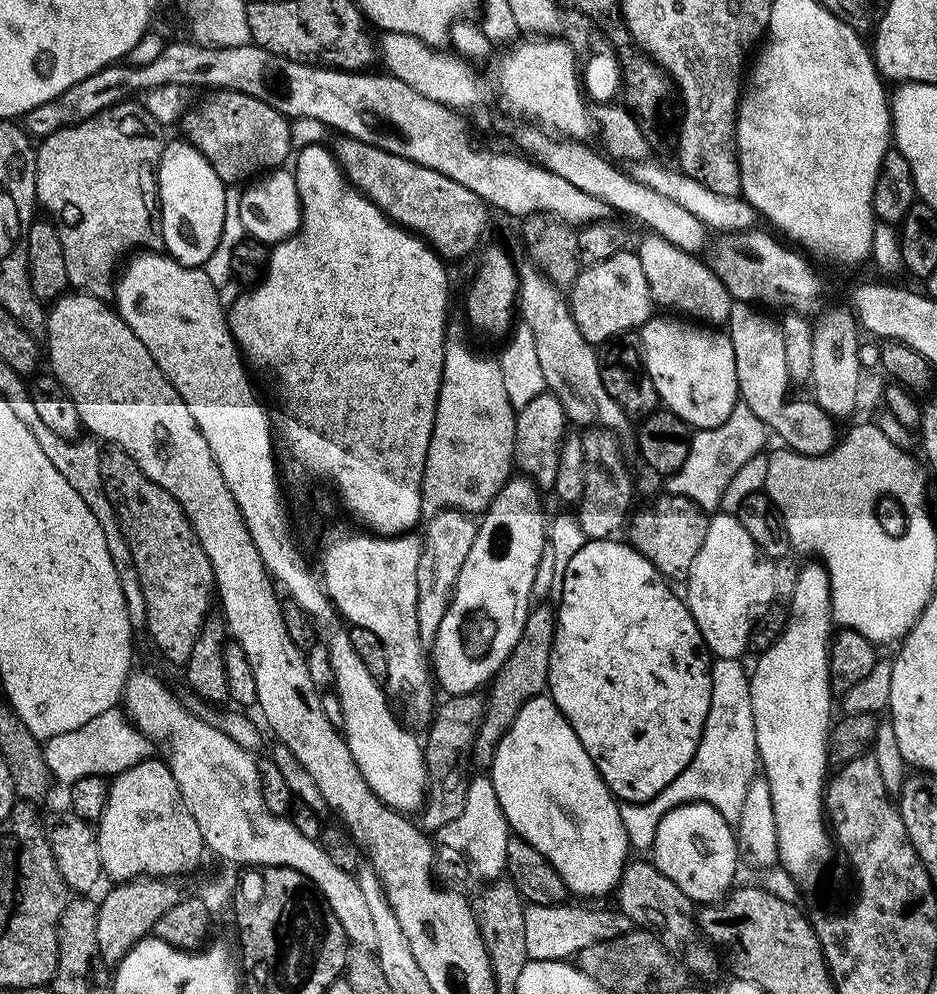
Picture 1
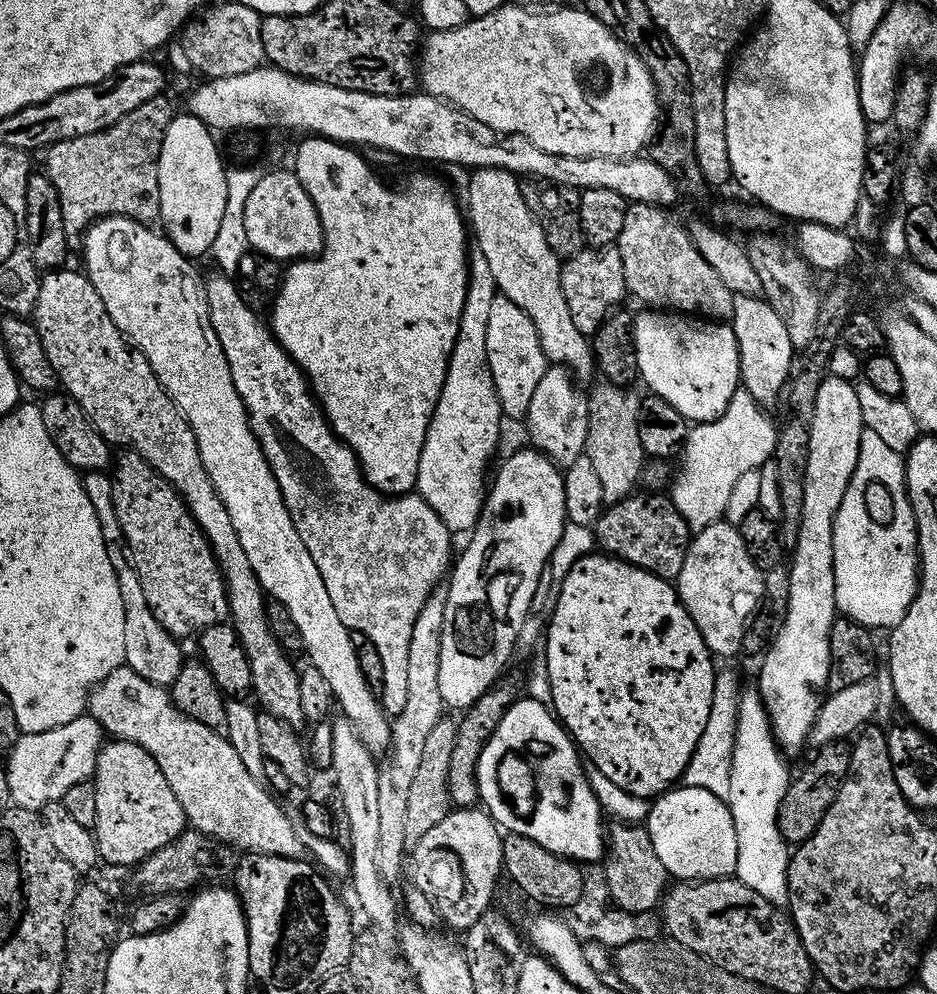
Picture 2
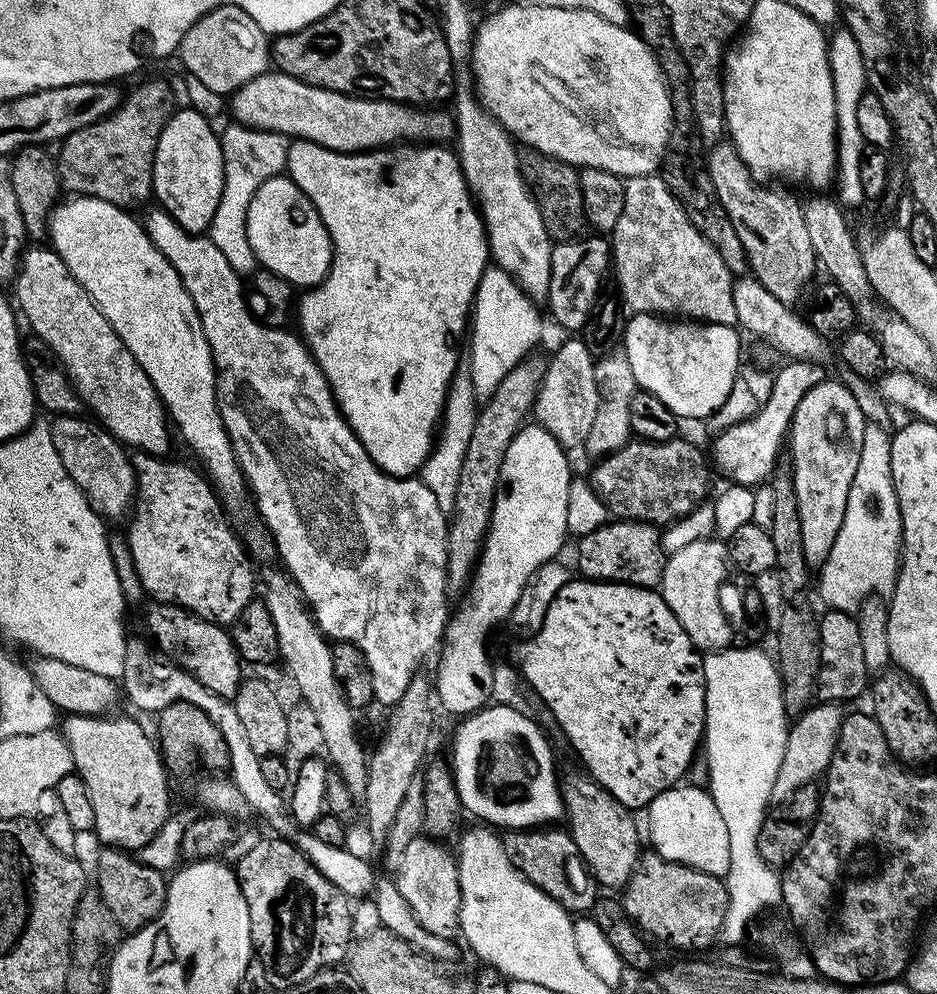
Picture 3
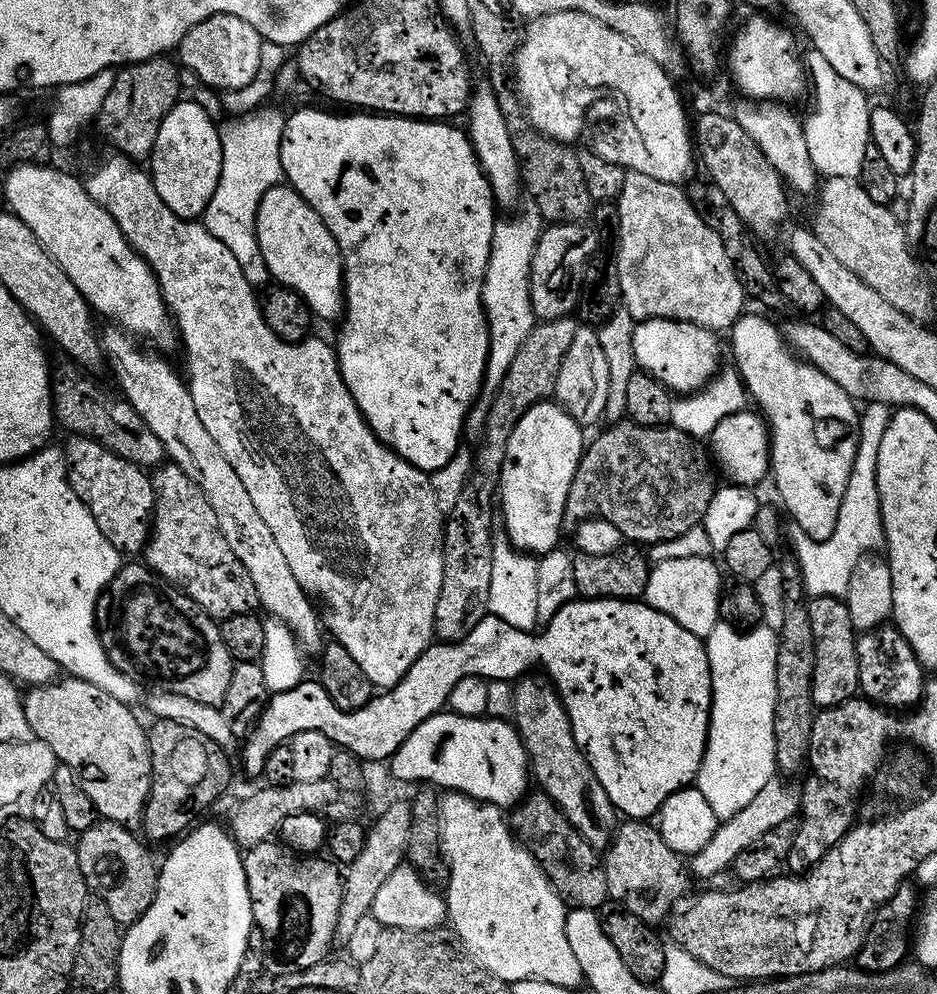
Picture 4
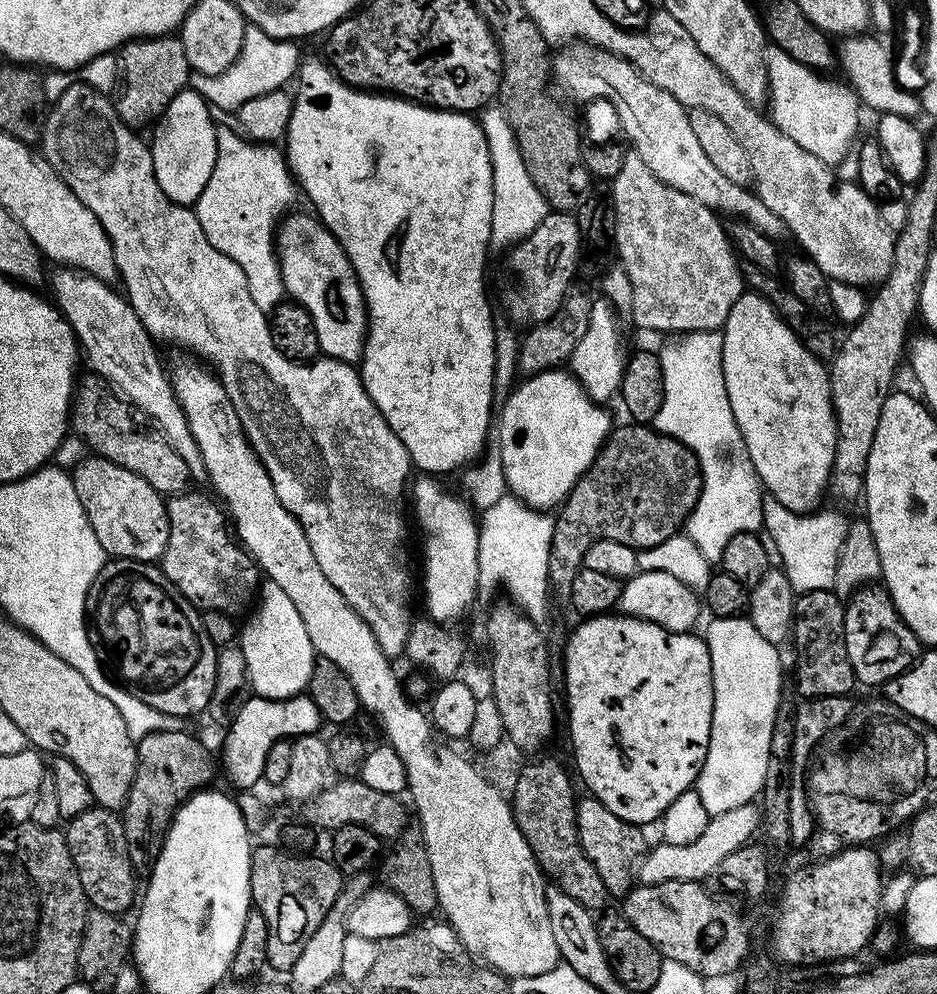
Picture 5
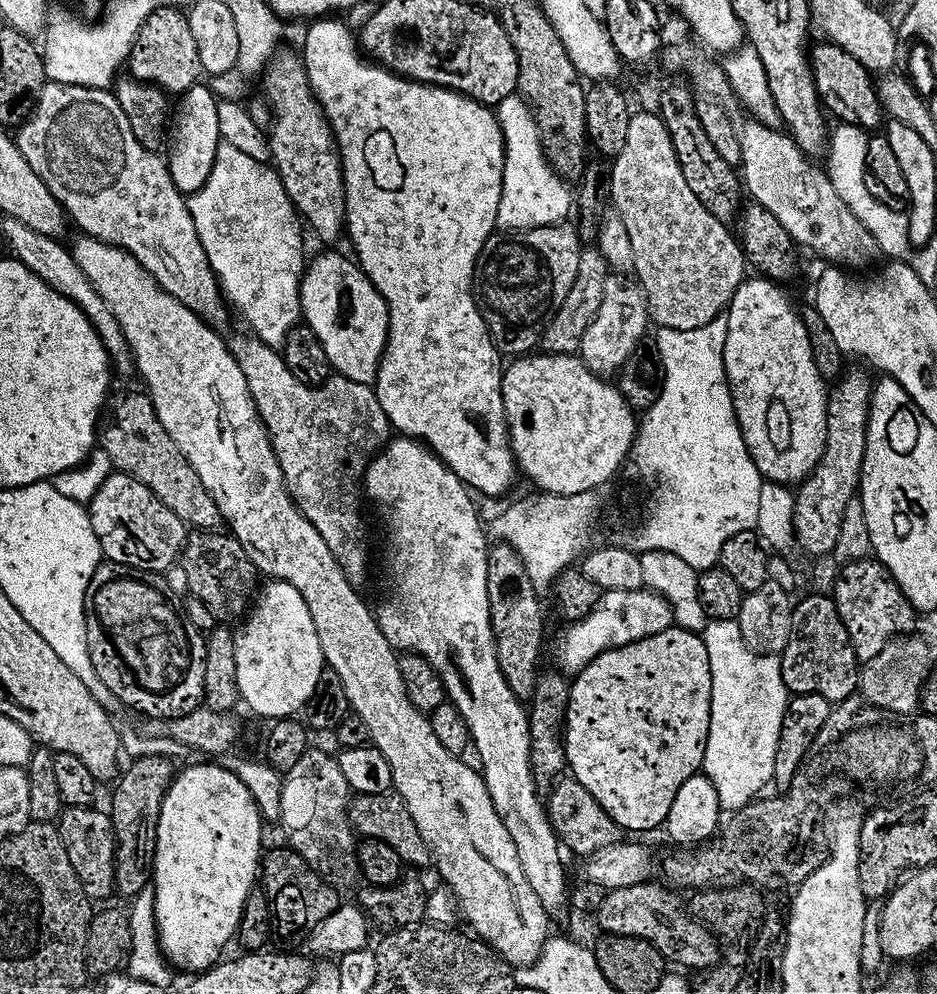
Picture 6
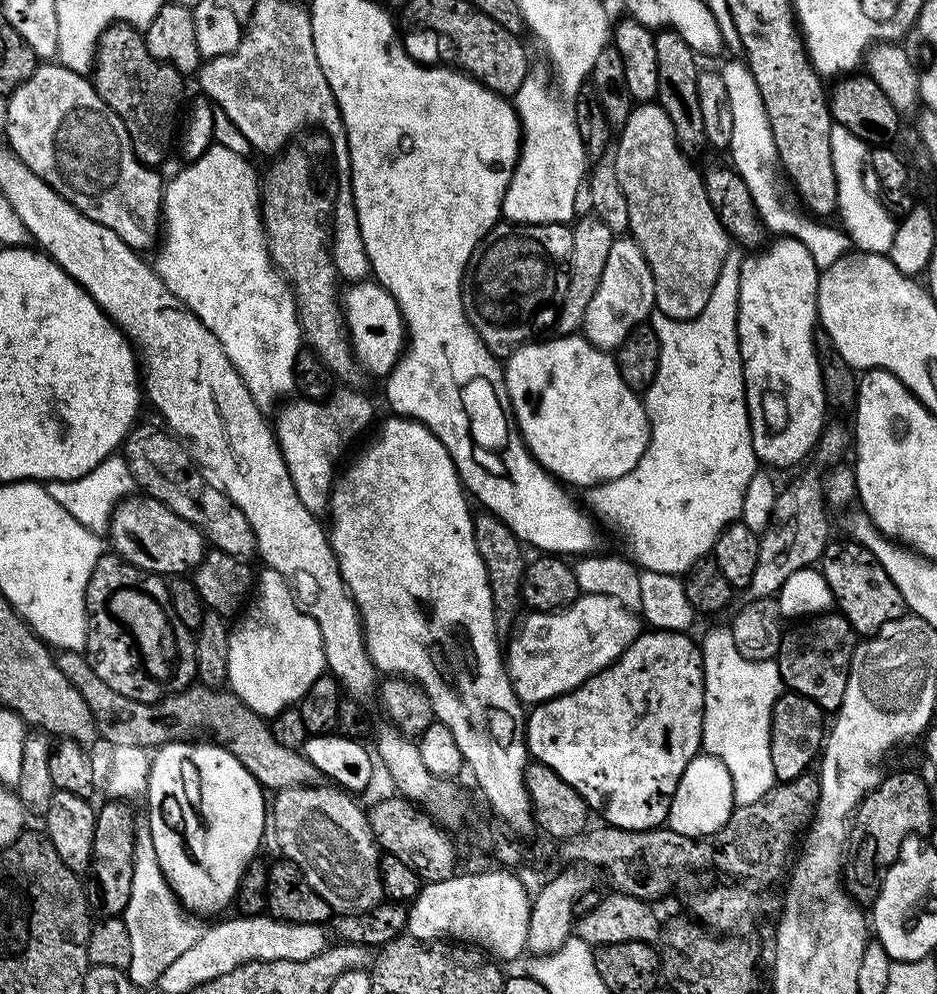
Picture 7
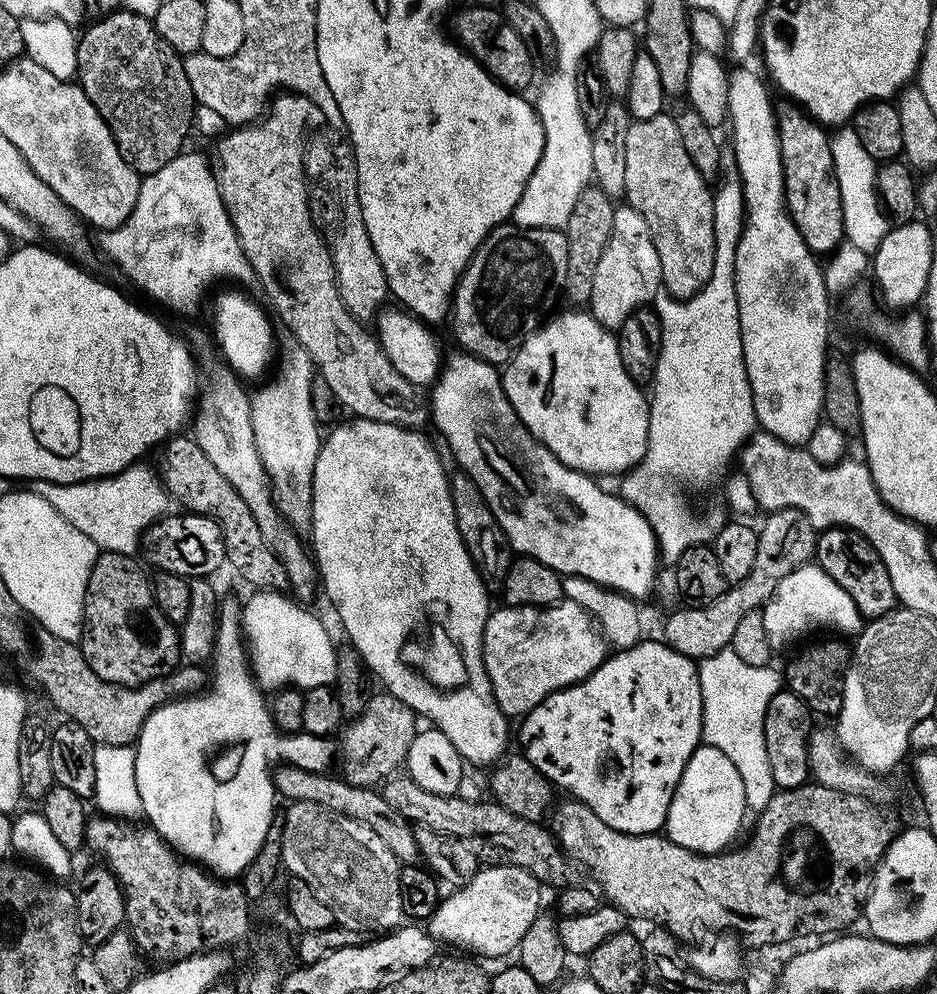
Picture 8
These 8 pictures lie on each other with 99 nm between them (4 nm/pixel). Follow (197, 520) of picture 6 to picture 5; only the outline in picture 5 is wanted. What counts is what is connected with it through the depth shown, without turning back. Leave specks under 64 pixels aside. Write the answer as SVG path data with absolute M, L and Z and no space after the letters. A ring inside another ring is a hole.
M81 375L74 388L70 428L84 442L85 449L106 458L138 478L146 478L154 490L165 497L189 491L190 475L186 462L170 446L160 429L142 409L138 409L117 394L100 376Z

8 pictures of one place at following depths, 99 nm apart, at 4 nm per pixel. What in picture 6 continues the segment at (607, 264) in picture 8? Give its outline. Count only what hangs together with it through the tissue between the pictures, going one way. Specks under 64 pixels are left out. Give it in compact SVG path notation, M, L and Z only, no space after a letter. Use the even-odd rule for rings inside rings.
M610 274L606 278L606 290L602 294L602 306L598 306L594 322L590 322L590 326L586 326L586 334L582 334L578 355L592 372L615 373L624 365L631 352L641 347L640 339L647 328L650 328L648 300L644 296L644 288L639 280L631 275Z

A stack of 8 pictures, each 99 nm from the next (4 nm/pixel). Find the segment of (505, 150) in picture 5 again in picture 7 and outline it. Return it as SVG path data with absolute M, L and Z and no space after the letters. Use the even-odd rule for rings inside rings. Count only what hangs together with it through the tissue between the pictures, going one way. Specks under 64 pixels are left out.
M532 70L516 91L514 107L516 116L520 119L522 143L520 157L512 171L510 186L500 207L503 219L514 224L568 224L577 215L576 195L579 192L581 195L582 185L590 168L588 155L584 153L582 138L578 134L578 126L574 122L571 103L567 99L559 100L548 89L547 78L542 73Z

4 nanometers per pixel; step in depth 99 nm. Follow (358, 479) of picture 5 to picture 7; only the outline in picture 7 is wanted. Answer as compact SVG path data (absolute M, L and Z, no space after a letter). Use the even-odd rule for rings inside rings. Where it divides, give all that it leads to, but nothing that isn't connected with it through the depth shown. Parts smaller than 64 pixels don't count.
M59 62L41 63L34 74L7 97L7 147L16 153L38 178L42 178L62 198L69 200L86 218L114 230L122 242L137 250L157 243L162 232L162 205L165 181L155 167L144 164L134 154L130 134L122 126L122 118L102 102L91 79L64 67ZM344 386L333 391L326 400L296 398L276 416L274 431L280 452L290 470L294 490L302 498L302 506L317 514L327 513L332 499L334 481L338 476L336 463L340 455L372 424L372 404L351 387Z

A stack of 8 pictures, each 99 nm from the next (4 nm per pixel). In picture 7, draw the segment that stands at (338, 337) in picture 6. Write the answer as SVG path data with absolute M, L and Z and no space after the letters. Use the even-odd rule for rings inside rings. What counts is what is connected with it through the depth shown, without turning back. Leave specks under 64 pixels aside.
M372 278L349 283L345 288L348 289L342 292L344 326L356 363L367 375L369 372L372 376L386 378L406 347L404 319L398 310L398 302L394 302L387 290Z

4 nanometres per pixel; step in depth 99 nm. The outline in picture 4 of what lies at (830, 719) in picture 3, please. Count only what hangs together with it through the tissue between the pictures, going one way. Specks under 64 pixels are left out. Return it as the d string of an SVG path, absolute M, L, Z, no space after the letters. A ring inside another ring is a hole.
M773 778L766 787L758 790L758 794L754 794L754 798L738 814L734 814L717 827L710 842L706 842L706 846L702 846L702 850L691 853L691 875L693 877L716 876L719 872L727 873L732 867L734 858L738 858L738 854L742 854L742 850L752 848L754 842L758 842L758 838L762 838L762 834L766 834L766 830L774 830L787 825L791 821L788 819L799 813L801 791L799 783L783 784L780 778Z

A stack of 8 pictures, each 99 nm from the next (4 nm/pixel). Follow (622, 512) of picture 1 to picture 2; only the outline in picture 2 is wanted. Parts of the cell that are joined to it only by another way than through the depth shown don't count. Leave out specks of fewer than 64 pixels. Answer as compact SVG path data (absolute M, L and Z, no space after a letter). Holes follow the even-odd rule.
M600 382L596 388L596 398L588 400L588 425L583 456L590 458L594 471L598 473L605 505L616 504L633 495L635 488L632 487L641 483L646 467L642 442L638 438L641 397L628 391L632 390L618 384Z

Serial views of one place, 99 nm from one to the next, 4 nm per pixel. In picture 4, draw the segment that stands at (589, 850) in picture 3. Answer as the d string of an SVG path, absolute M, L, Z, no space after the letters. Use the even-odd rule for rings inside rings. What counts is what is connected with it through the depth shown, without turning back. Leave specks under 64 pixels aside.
M535 675L525 676L528 676L525 680L515 681L510 720L528 752L531 775L535 783L536 780L540 783L537 784L539 791L546 793L558 805L562 814L566 814L570 826L578 830L591 848L607 849L610 833L618 824L616 808L606 790L602 790L602 782L598 782L590 762L584 757L584 751L578 746L570 718L556 689L543 679L535 680L532 677Z

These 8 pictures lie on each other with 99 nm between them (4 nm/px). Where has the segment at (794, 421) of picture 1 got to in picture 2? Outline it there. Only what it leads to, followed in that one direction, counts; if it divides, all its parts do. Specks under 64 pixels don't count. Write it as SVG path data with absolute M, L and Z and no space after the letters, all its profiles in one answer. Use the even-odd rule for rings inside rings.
M733 295L730 323L740 355L740 384L755 398L757 404L769 406L768 404L775 402L779 392L781 395L790 376L789 369L784 369L784 364L793 363L794 349L790 334L786 334L782 318L774 314L768 301L757 296Z

